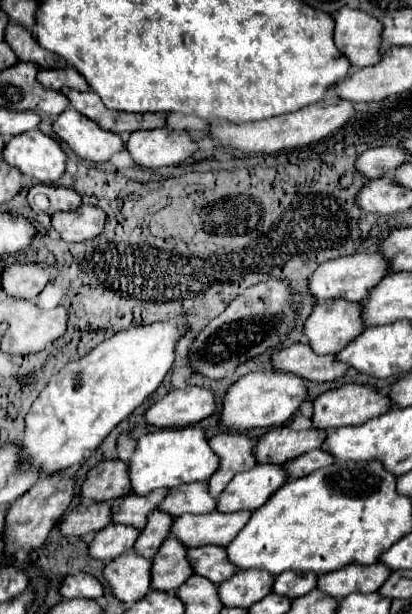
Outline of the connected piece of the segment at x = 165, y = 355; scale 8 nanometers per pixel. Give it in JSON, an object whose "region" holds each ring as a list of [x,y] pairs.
{"region":[[[188,313],[178,315],[176,319],[164,319],[148,325],[136,325],[128,327],[124,331],[118,331],[110,339],[102,341],[98,347],[94,347],[88,355],[84,355],[78,361],[68,363],[64,369],[60,369],[48,383],[48,387],[40,393],[40,397],[34,401],[30,413],[26,415],[26,431],[22,439],[22,457],[28,459],[32,467],[40,467],[40,473],[50,475],[56,471],[62,471],[66,467],[78,467],[84,463],[84,459],[98,449],[98,445],[108,437],[108,433],[126,419],[138,405],[144,403],[148,395],[152,395],[166,373],[170,371],[174,363],[174,347],[176,341],[184,335],[188,329]]]}

